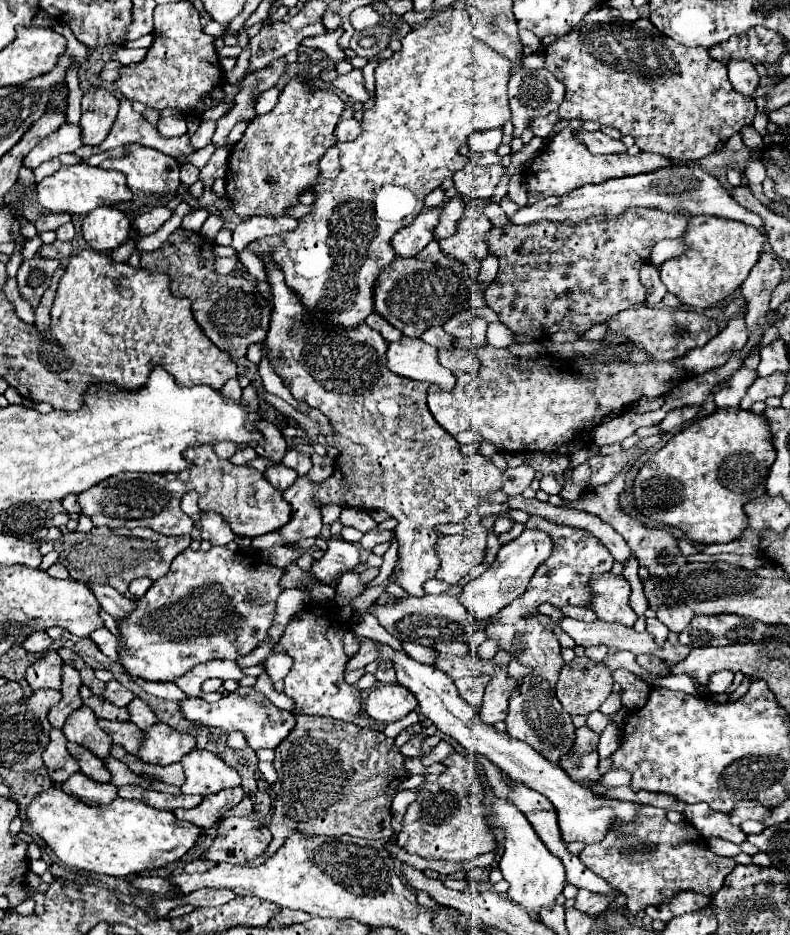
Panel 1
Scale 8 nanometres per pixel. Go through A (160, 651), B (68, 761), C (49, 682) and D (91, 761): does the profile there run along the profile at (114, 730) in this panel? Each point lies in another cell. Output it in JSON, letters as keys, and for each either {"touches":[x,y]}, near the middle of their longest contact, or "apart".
{"A":"apart","B":"apart","C":"apart","D":"apart"}

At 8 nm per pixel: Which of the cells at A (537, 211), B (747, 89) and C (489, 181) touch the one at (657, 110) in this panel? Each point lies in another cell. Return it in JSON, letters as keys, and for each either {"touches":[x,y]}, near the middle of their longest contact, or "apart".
{"A":{"touches":[685,161]},"B":{"touches":[733,86]},"C":"apart"}

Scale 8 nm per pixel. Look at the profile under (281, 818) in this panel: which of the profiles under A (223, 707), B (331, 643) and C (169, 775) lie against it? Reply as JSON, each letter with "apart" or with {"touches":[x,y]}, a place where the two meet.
{"A":{"touches":[289,733]},"B":{"touches":[334,718]},"C":"apart"}

